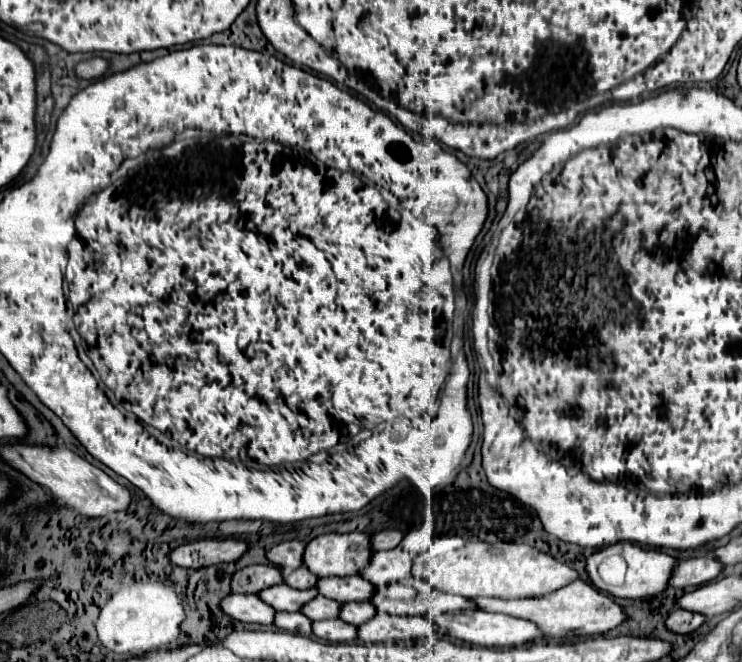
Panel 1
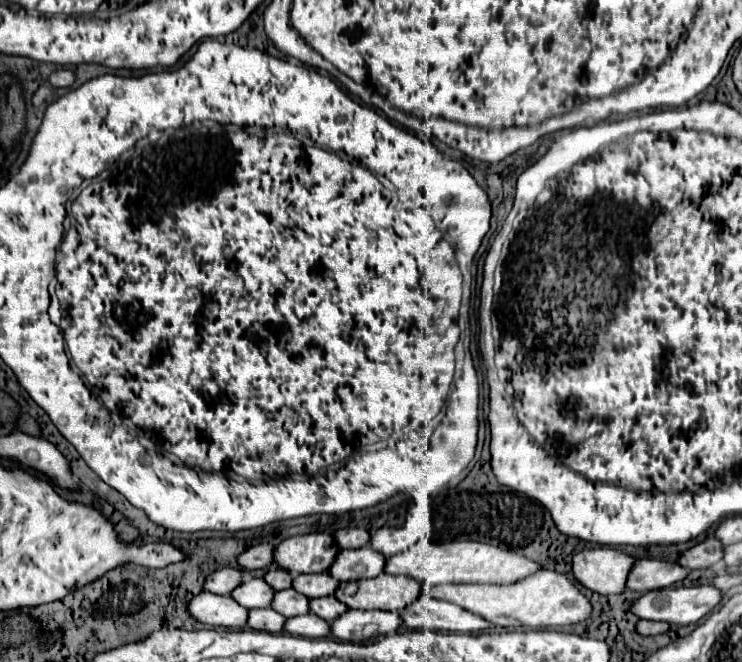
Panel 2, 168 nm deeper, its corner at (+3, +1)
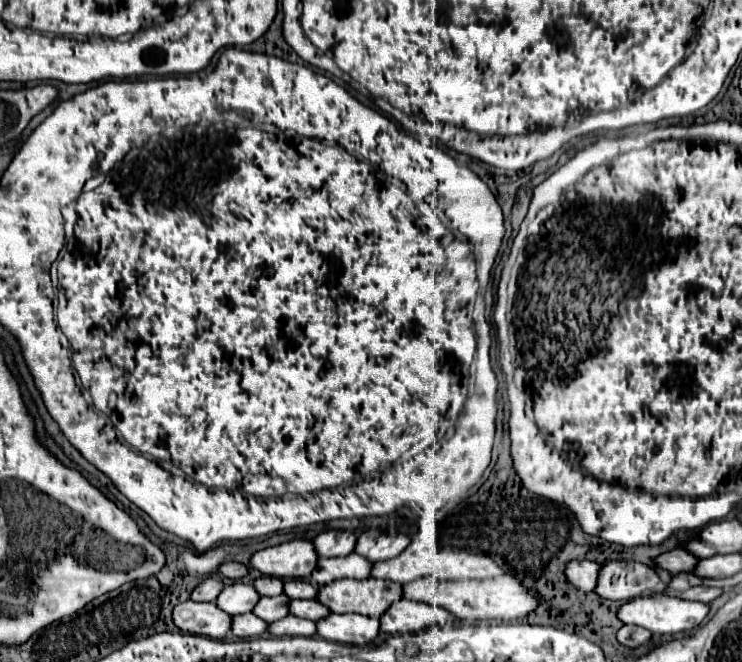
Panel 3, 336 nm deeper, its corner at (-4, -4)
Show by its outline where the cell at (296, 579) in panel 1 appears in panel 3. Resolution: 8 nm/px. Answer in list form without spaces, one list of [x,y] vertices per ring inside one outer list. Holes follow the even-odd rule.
[[[258,577],[254,581],[254,587],[260,595],[282,595],[284,581],[276,579],[276,577]]]

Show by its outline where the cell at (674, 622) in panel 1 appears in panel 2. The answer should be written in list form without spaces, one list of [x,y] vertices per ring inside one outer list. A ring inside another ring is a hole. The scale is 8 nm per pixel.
[[[639,620],[635,630],[641,634],[641,636],[655,636],[655,634],[663,634],[669,630],[669,624],[665,622],[651,622],[651,620]]]

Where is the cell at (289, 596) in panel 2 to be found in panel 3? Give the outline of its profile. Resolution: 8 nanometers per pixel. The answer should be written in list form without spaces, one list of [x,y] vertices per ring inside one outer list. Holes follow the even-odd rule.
[[[278,595],[278,597],[262,597],[258,605],[254,607],[254,613],[262,617],[264,621],[278,621],[290,615],[290,597]]]

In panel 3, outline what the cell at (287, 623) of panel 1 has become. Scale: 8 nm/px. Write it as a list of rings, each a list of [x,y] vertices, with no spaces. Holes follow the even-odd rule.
[[[254,613],[236,615],[232,633],[238,635],[238,637],[262,637],[262,635],[268,635],[268,621],[262,621]]]

